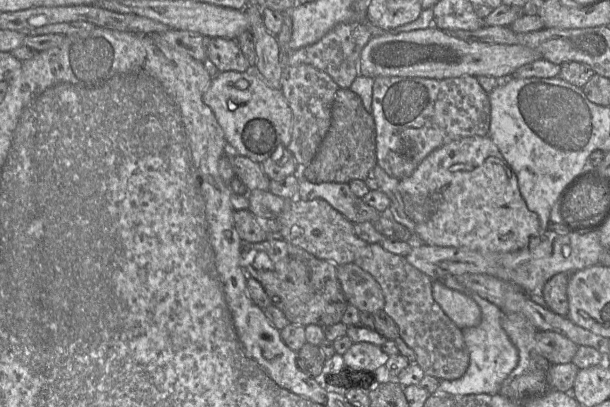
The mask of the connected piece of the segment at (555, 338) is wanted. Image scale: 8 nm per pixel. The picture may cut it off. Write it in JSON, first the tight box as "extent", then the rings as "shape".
{"extent":[536,331,579,365],"shape":[[[538,331],[536,340],[538,348],[552,365],[571,362],[579,347],[567,337],[553,331]]]}

